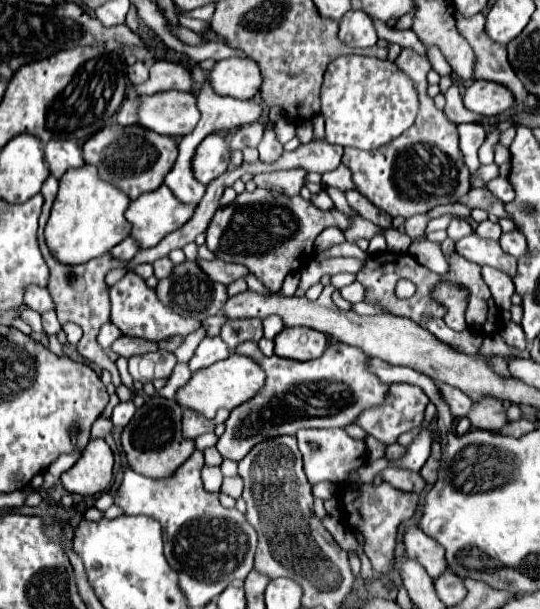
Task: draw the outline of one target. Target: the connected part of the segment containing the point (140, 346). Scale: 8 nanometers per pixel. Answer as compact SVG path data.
M122 336L122 338L118 338L110 348L112 348L114 352L118 352L120 356L130 358L130 356L138 356L138 354L146 354L146 352L158 350L158 344L156 344L156 342L148 342L148 340L138 340L138 338Z

